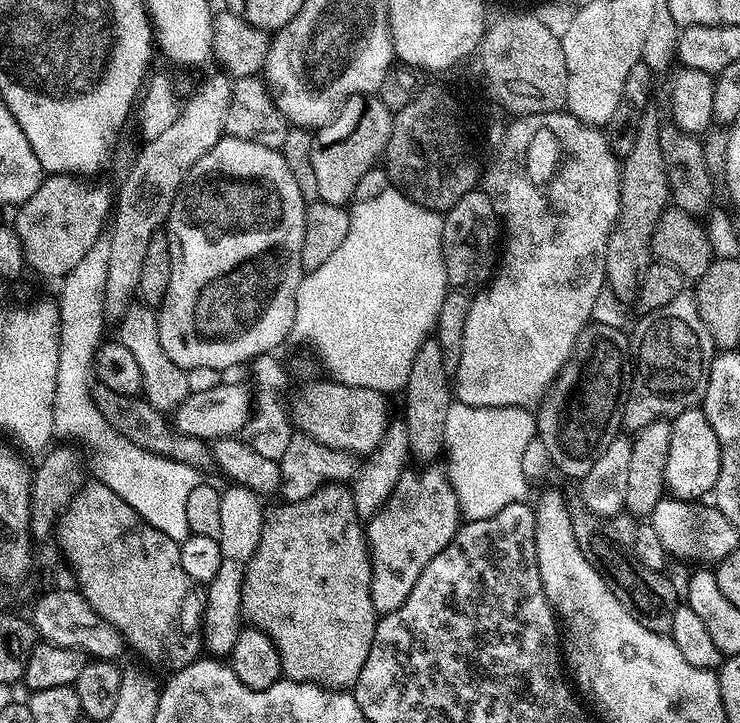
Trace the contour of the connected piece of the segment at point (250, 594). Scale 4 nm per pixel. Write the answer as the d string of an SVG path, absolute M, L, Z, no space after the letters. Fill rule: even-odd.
M327 484L314 494L310 494L310 498L284 502L281 505L281 508L273 516L271 513L265 519L262 526L262 538L258 542L258 550L254 554L254 558L250 558L248 567L245 569L240 615L251 627L257 628L259 632L265 632L268 635L270 642L278 650L283 679L293 680L299 684L317 684L319 688L351 689L356 683L358 674L362 674L362 666L366 666L366 654L370 654L370 646L374 642L378 619L378 613L374 610L374 602L370 598L372 560L368 556L366 528L362 523L362 517L356 513L352 489L339 484Z

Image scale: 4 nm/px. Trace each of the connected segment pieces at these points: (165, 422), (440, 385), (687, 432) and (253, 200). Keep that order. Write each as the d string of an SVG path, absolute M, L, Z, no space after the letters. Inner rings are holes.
M97 383L92 390L92 401L98 406L102 418L110 422L113 430L125 436L130 442L134 442L134 446L158 454L162 458L182 462L197 470L213 467L214 459L209 441L179 432L175 423L165 413L160 412L144 398L118 394L104 384Z
M434 338L425 340L414 354L414 366L410 366L410 378L404 383L404 416L402 423L408 435L408 451L411 459L422 466L432 466L436 459L441 459L445 451L444 435L446 434L446 416L454 401L454 388L450 376L443 365L443 356L439 344Z
M697 406L678 414L671 421L670 454L666 454L664 487L669 497L689 502L699 501L713 491L718 482L720 447L714 434L714 426L706 418L703 407Z
M225 135L192 167L174 198L174 206L170 210L166 225L170 246L170 286L166 286L164 301L158 305L157 324L162 348L171 362L185 370L194 367L212 367L223 370L234 363L247 365L257 356L275 353L276 347L284 339L292 336L292 327L296 317L296 291L305 275L302 266L305 207L306 201L302 198L302 190L298 190L298 182L294 182L294 174L290 174L290 166L286 166L286 158L275 148L267 148L261 144Z

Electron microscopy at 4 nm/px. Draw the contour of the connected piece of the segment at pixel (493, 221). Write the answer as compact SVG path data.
M475 190L463 194L452 209L443 213L444 225L442 226L442 258L448 279L448 287L452 290L476 290L487 285L494 275L498 264L498 249L502 244L502 225L500 215L494 210L494 202L490 202L487 192Z

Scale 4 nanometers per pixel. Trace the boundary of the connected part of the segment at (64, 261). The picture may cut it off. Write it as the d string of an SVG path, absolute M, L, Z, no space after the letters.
M70 174L49 175L40 181L38 190L19 205L14 227L24 251L24 262L40 276L67 276L105 231L110 216L110 196L100 188L88 189L82 183Z

